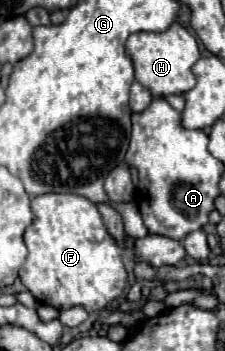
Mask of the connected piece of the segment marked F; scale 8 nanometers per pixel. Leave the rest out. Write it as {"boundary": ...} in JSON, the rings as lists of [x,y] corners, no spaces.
{"boundary":[[[42,194],[32,198],[30,208],[34,212],[34,220],[24,232],[28,258],[20,268],[22,284],[32,292],[36,300],[52,304],[54,308],[72,308],[80,304],[88,312],[106,308],[124,290],[126,268],[122,264],[122,248],[106,232],[96,204],[78,194]]]}

